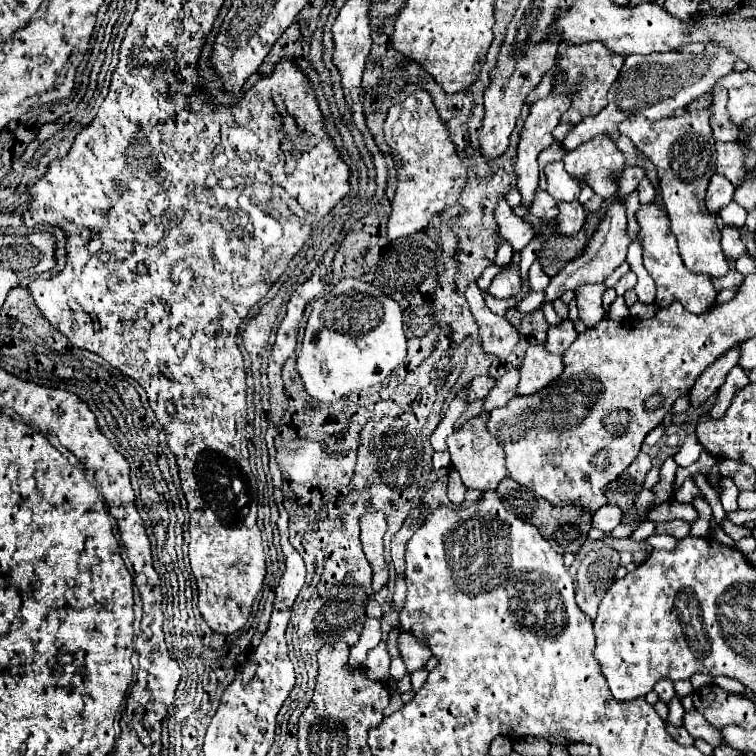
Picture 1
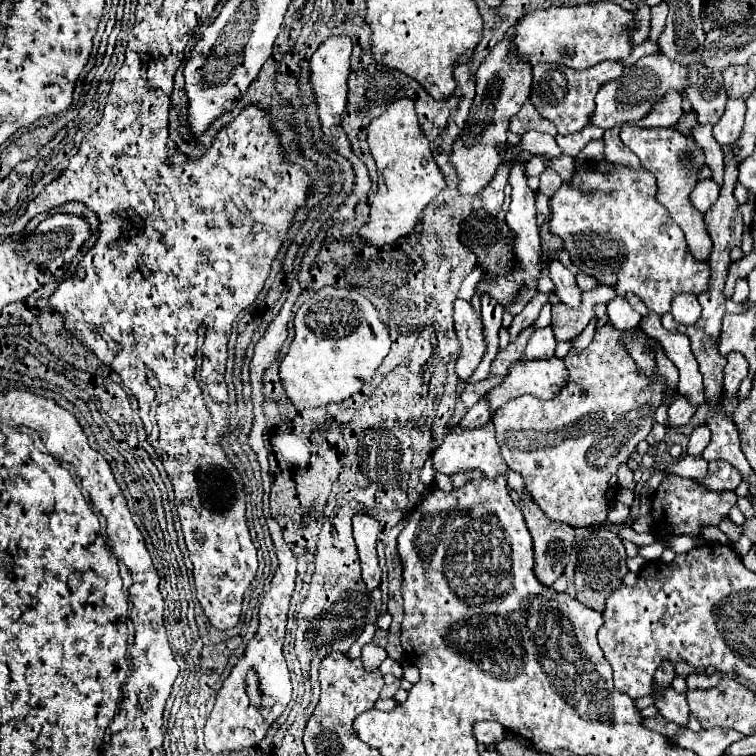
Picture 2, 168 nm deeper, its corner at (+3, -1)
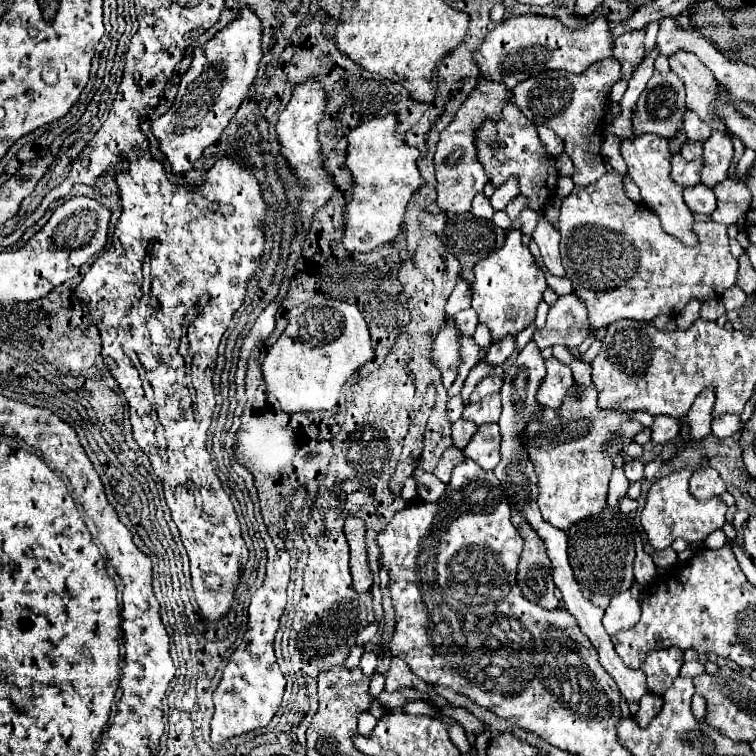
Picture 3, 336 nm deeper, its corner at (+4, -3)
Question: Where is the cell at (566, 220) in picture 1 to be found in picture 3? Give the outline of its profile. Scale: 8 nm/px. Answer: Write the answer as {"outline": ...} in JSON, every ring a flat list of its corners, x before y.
{"outline":[[618,172,604,174,598,182,592,182,586,188,574,188,572,194,562,200,560,234,562,266,566,270,566,278,576,286,576,296,584,298,584,304,588,306,590,334,618,320,652,322,660,314,676,316,692,298,700,302,720,298,724,290,736,284,738,262,728,250,728,234,724,224,712,220,696,222,698,242,696,246,686,246,678,238,664,232,656,214,624,194,622,176]]}

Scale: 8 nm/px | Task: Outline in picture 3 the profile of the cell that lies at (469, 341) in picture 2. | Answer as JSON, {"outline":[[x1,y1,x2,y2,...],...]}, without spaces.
{"outline":[[452,320,448,326,444,326,440,330,440,334,436,336,436,340,434,340,432,348,430,348,430,354,428,354,430,362,442,374,444,388,450,388,452,382,456,380,456,366,460,364,460,360,458,360,458,348,460,348,458,342,460,342,460,336,462,334,456,330,456,324]]}

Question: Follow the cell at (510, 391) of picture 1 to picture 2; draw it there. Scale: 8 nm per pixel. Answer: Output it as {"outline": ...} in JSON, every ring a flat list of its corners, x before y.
{"outline":[[485,396,461,418,461,426,463,428,473,428,473,426,481,426,485,422,491,420,491,408,489,408,489,400,485,400]]}

